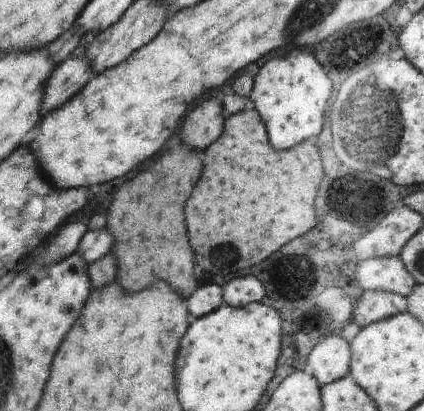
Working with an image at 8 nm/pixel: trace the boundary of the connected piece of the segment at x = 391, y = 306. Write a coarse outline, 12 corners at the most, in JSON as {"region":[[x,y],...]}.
{"region":[[364,290],[352,321],[363,328],[407,311],[407,297]]}

